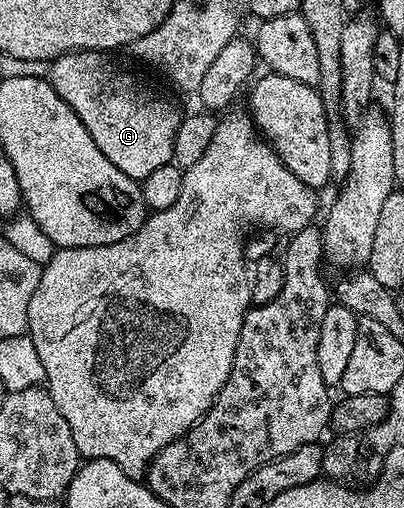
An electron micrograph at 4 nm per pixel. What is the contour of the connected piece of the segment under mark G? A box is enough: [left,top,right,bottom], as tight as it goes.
[50,50,182,182]

